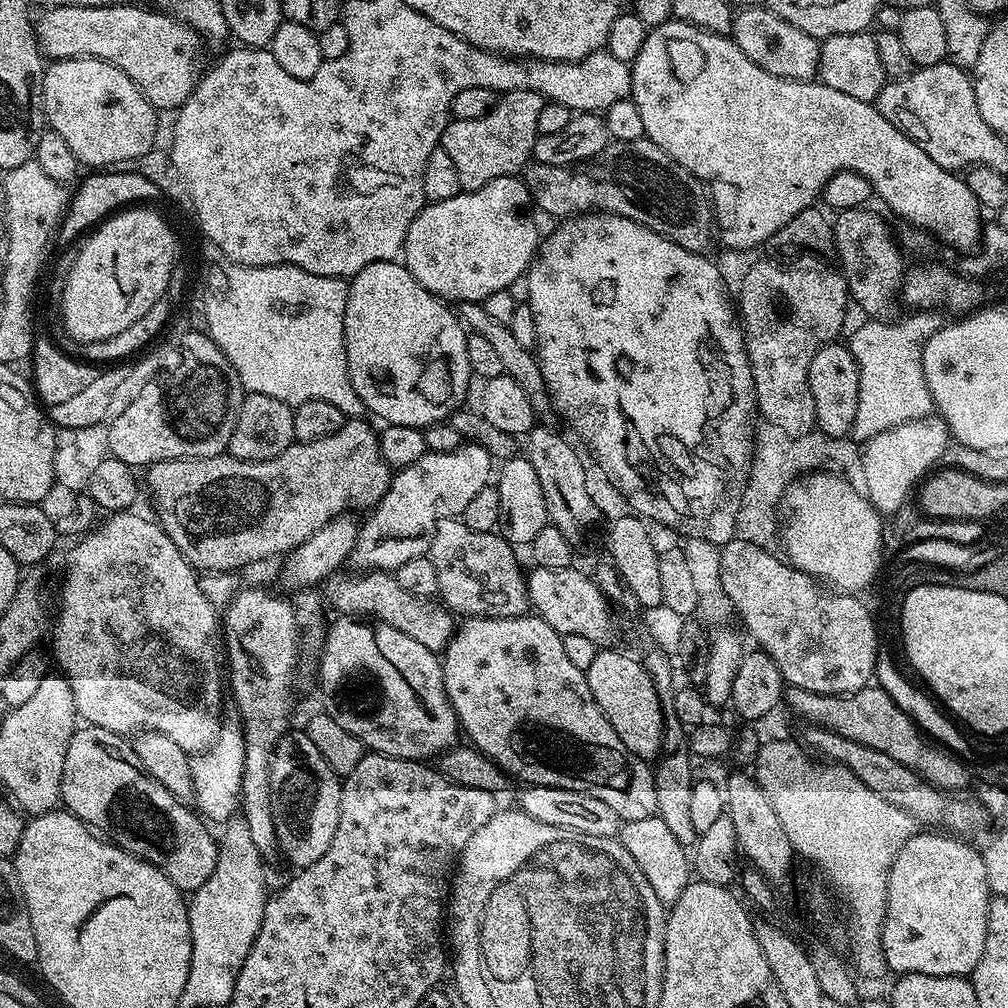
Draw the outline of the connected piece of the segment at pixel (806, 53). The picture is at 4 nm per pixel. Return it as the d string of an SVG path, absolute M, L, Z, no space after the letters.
M766 6L741 8L733 15L730 38L754 62L754 66L762 66L766 74L774 74L787 80L817 79L820 70L821 41L815 36L806 34L806 30L798 30L798 26L790 26L778 14L774 14Z

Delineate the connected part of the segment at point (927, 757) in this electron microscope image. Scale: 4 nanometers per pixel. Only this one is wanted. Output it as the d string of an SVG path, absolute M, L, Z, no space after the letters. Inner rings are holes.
M869 686L841 696L827 696L814 690L789 687L786 692L786 704L792 707L794 715L808 720L804 722L809 725L825 728L834 734L842 734L844 738L850 738L870 750L882 750L882 754L890 754L894 762L902 762L923 780L941 788L943 792L956 794L964 790L968 784L965 761L943 747L929 742L915 721L896 706L879 686Z

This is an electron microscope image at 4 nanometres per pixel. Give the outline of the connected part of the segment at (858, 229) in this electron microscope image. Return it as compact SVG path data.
M865 206L863 208L851 208L850 210L846 210L845 212L838 212L835 213L834 216L834 223L832 225L832 233L836 236L836 246L834 249L835 255L840 255L840 264L839 267L842 269L842 275L845 280L848 281L848 295L850 297L851 303L853 305L856 304L858 307L861 308L862 311L865 313L863 314L869 320L887 320L891 321L893 319L892 316L896 312L896 300L898 304L898 297L901 295L903 286L904 286L904 277L906 275L906 267L904 268L904 260L900 257L900 252L902 253L902 248L899 243L896 244L892 241L892 232L888 229L888 224L886 221L883 220L882 217L879 216L876 212L871 212L871 207Z

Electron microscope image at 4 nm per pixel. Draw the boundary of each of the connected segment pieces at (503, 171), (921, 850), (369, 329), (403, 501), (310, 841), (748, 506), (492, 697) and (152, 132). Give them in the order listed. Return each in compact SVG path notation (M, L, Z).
M514 90L503 93L492 105L492 109L482 114L482 118L449 119L444 132L440 135L440 147L444 148L446 154L450 154L450 158L454 161L461 189L473 192L503 176L523 173L526 165L533 159L534 142L540 135L538 114L542 112L544 103L546 103L544 96L534 90Z
M920 830L916 835L910 837L906 846L898 850L894 862L890 866L888 875L888 889L886 890L886 914L882 926L882 950L893 973L903 974L913 972L914 974L934 974L935 976L962 976L971 977L972 972L978 966L978 958L982 958L982 946L986 942L986 914L988 913L988 902L990 893L988 891L988 879L986 878L986 866L980 857L980 848L971 848L963 844L963 839L952 834L941 834L936 830Z
M396 260L374 262L362 269L357 276L351 277L348 284L348 297L346 298L346 314L344 315L344 345L346 346L350 382L354 386L354 390L358 390L358 398L362 398L365 409L369 413L373 412L374 415L381 416L385 425L414 426L423 430L429 424L439 424L447 421L452 413L463 405L460 403L463 402L464 395L468 392L468 383L473 383L474 380L470 370L470 358L466 358L468 336L459 315L453 309L451 312L448 308L451 307L440 297L435 296L433 292L426 290L426 286L419 284L414 278L414 274L410 274L410 270L404 267L403 263Z
M464 442L453 452L425 452L422 458L418 458L418 462L414 462L414 466L401 468L393 475L386 494L375 508L371 509L369 516L372 517L360 524L358 542L350 557L351 567L356 567L353 568L356 570L395 573L396 568L410 562L410 558L425 555L432 545L432 536L436 533L438 522L463 517L466 506L473 500L474 494L489 487L493 476L494 461L481 444Z
M289 730L276 743L276 749L272 752L270 762L270 786L279 800L274 808L278 821L276 833L280 839L280 852L293 864L293 869L309 868L311 864L318 862L318 858L322 858L322 854L326 854L326 850L334 838L334 830L338 830L341 783L341 777L328 765L322 750L318 750L318 746L314 746L307 731Z
M761 425L753 437L750 474L747 476L746 490L743 491L735 518L735 539L764 548L771 547L778 532L773 507L779 505L792 480L810 467L824 465L827 471L850 482L858 494L867 496L869 491L866 473L863 472L862 456L861 445L848 436L827 436L819 430L814 430L807 436L794 436L776 426Z
M535 614L514 618L470 616L455 625L452 640L442 653L444 689L466 740L468 736L467 743L489 756L509 777L524 780L520 782L525 785L560 786L594 794L594 798L608 803L621 821L657 815L655 778L649 761L622 746L622 738L614 734L614 726L606 722L602 706L590 694L587 675L566 658L563 641L560 633Z
M79 56L76 60L58 60L49 63L44 70L44 114L46 124L51 131L62 134L62 138L66 142L66 146L70 146L70 150L79 158L81 165L91 167L96 170L104 170L109 166L124 166L127 160L136 160L139 156L144 156L152 148L152 143L156 140L156 116L157 109L153 108L150 101L144 97L142 90L138 90L138 86L126 74L122 74L122 70L118 70L112 64L108 64L105 60L94 60L86 56Z

